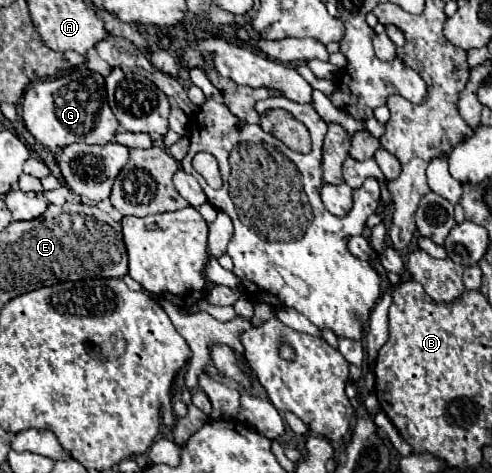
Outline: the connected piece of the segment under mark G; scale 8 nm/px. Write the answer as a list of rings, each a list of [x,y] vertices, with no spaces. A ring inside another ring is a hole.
[[[73,71],[71,75],[39,81],[29,87],[23,95],[23,121],[31,135],[51,151],[77,141],[87,145],[113,143],[119,127],[119,121],[107,103],[105,79],[93,71]]]

